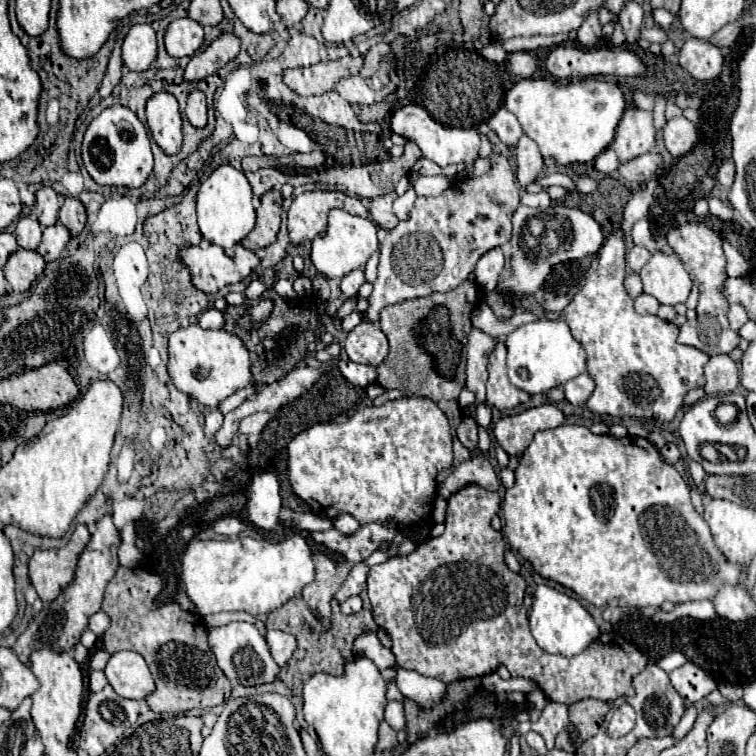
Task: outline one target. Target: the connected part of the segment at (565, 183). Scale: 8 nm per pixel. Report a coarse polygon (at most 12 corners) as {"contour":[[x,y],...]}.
{"contour":[[563,173],[537,179],[539,185],[559,185],[569,191],[575,181]]}

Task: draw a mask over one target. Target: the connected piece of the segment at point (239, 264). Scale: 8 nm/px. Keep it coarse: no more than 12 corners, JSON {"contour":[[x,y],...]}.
{"contour":[[243,245],[189,247],[181,259],[203,293],[247,279],[261,263]]}

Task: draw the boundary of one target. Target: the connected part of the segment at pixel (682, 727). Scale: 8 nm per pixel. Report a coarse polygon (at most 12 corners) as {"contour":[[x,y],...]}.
{"contour":[[689,707],[673,729],[675,739],[683,739],[697,717],[697,709]]}

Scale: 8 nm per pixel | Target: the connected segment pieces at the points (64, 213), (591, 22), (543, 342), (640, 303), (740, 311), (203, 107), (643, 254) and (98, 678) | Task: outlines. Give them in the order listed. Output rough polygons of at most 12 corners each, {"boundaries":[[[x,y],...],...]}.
{"boundaries":[[[65,197],[59,223],[69,235],[79,235],[87,213],[79,199]],[[591,13],[577,29],[577,43],[585,49],[601,45],[601,25]],[[563,319],[517,327],[509,381],[529,395],[585,373]],[[647,293],[635,299],[635,311],[657,315],[659,301]],[[731,305],[729,327],[737,333],[747,323],[747,311]],[[199,89],[189,95],[185,115],[193,127],[207,125],[207,103]],[[645,247],[627,253],[629,267],[637,273],[651,259]],[[91,671],[89,689],[101,691],[107,685],[103,671]]]}

